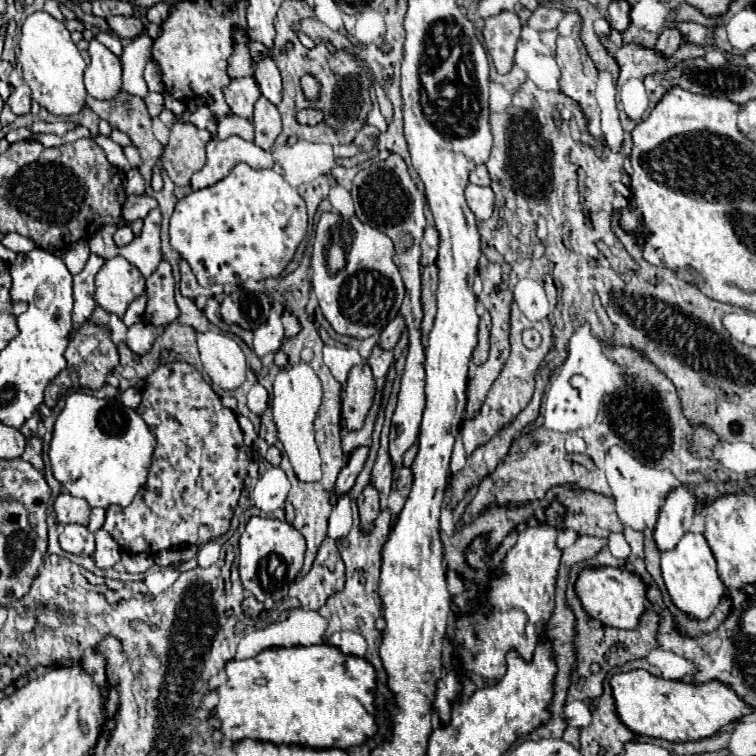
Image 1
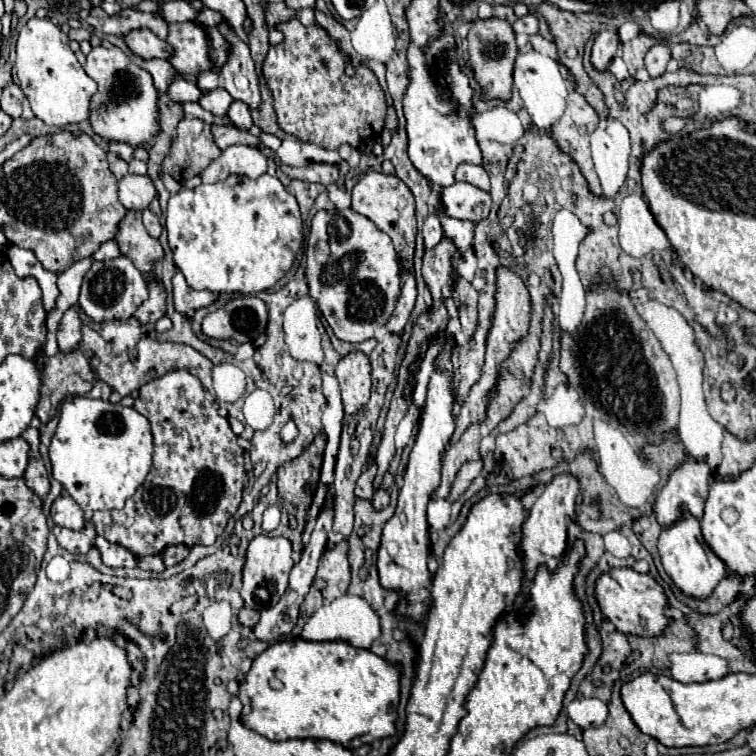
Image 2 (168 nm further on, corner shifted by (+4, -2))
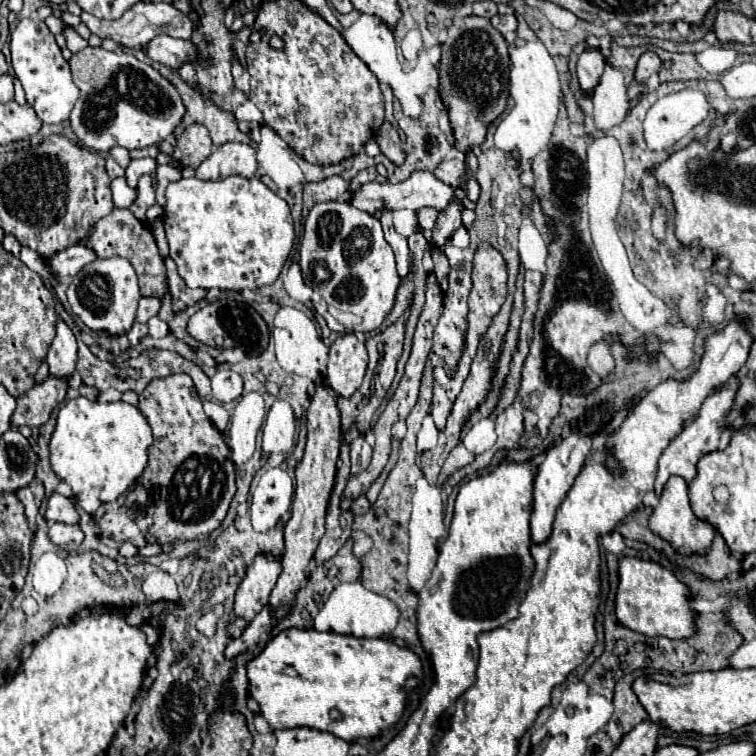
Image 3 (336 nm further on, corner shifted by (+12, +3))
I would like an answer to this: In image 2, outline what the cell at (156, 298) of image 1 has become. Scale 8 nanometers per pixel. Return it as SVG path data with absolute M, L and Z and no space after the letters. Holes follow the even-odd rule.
M154 281L154 283L148 285L148 289L150 289L150 297L134 313L134 317L142 325L154 325L158 319L162 319L166 315L166 291L164 291L164 285Z

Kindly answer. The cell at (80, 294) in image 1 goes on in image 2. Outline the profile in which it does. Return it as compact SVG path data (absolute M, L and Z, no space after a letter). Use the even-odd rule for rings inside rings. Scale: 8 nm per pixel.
M70 307L60 325L58 325L58 333L56 333L56 339L58 339L58 349L62 353L68 353L68 351L76 351L80 341L82 341L82 333L80 333L80 313L78 313L78 307Z

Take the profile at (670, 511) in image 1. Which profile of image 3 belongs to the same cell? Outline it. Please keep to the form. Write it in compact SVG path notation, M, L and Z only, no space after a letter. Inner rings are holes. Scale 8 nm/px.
M732 378L724 390L710 394L710 396L704 400L702 408L700 408L698 418L696 418L694 422L690 422L690 424L668 444L668 448L662 452L662 456L660 456L660 460L658 460L658 476L656 476L656 482L654 482L654 492L656 492L658 498L660 498L662 488L666 486L666 482L668 482L670 476L680 476L680 478L686 480L686 484L690 484L690 482L696 478L696 474L698 474L698 466L696 466L698 460L700 460L702 456L718 450L720 436L722 436L722 428L720 428L720 426L722 426L726 414L728 414L730 408L732 408L732 400L734 400L734 394L736 394L736 386L738 386L738 380Z

